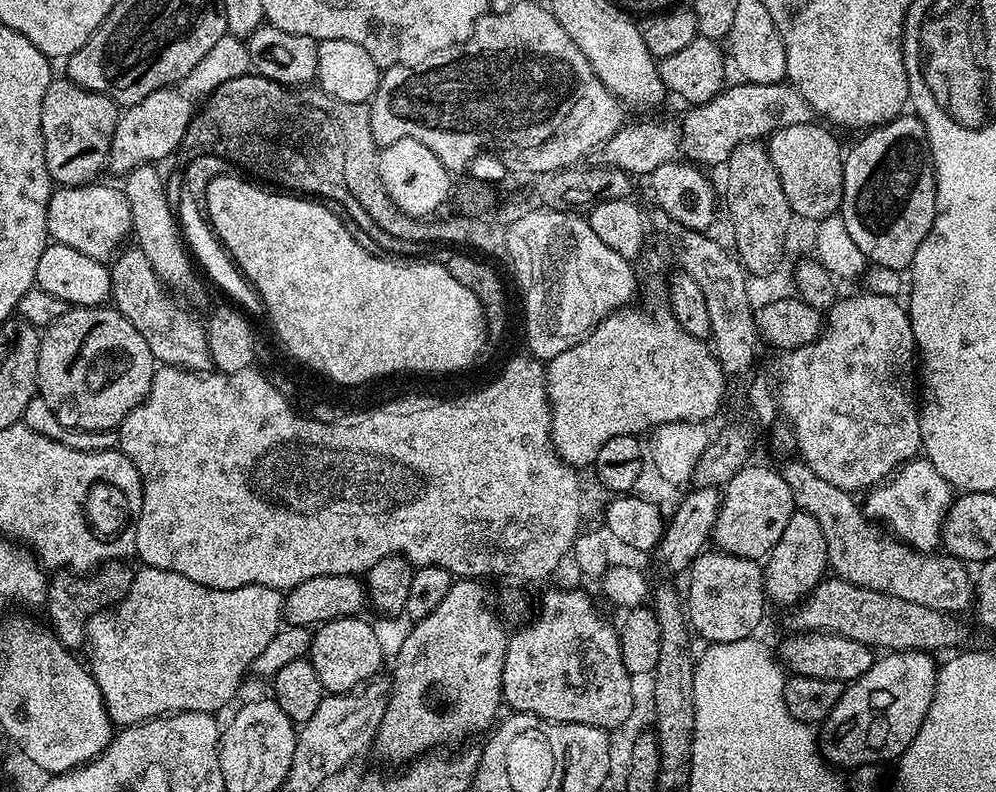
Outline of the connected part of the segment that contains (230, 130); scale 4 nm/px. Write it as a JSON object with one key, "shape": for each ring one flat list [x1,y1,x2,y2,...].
{"shape":[[255,74,222,82,222,86,207,93,205,100,208,101,201,108,199,105,188,123,183,151,188,151,189,157,226,158,237,169,253,172,248,174,257,181,331,202,337,209,360,204,350,190,344,192,345,188,340,188,344,161,338,156,335,135,328,120,319,113,300,108,288,96,289,92,290,87]]}

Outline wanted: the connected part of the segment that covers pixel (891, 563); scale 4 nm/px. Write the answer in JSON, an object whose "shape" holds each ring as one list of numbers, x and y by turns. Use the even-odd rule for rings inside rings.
{"shape":[[795,463,783,475,792,487,797,509,812,514,818,526,822,526,828,563,839,579,857,584,859,588,906,598,906,602,918,602,918,606,930,606,930,610,939,612,961,614,973,607,974,576,971,571,967,572,965,561,947,554,941,555,939,560,939,555,919,552,899,538,878,532,877,525,864,515,853,493,838,490,830,486,830,482,822,482,822,478,818,478,807,464]]}

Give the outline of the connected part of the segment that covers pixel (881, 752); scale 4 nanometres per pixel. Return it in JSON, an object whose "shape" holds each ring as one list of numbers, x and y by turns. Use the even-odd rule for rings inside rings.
{"shape":[[888,652,881,656,884,656,881,660,873,659,862,678,845,687,838,706,830,710,822,725,823,755,841,769,899,761,930,710,936,689,937,661,932,661,935,659,926,652]]}

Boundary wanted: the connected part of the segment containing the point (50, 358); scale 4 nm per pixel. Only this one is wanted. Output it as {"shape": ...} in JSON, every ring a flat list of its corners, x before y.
{"shape":[[112,306,94,308,69,307,58,322,43,329,38,350,38,378,36,390,39,399,54,410,58,422,67,428,82,430,116,430,139,404,148,397,152,379,158,367,142,334]]}

